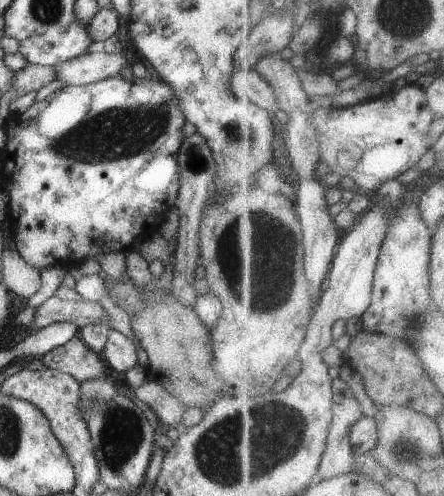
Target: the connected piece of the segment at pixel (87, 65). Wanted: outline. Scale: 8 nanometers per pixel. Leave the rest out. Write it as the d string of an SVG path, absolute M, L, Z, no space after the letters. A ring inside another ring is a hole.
M100 47L82 53L62 65L55 67L56 80L64 85L84 86L121 75L127 65L127 59L121 54L108 54Z

